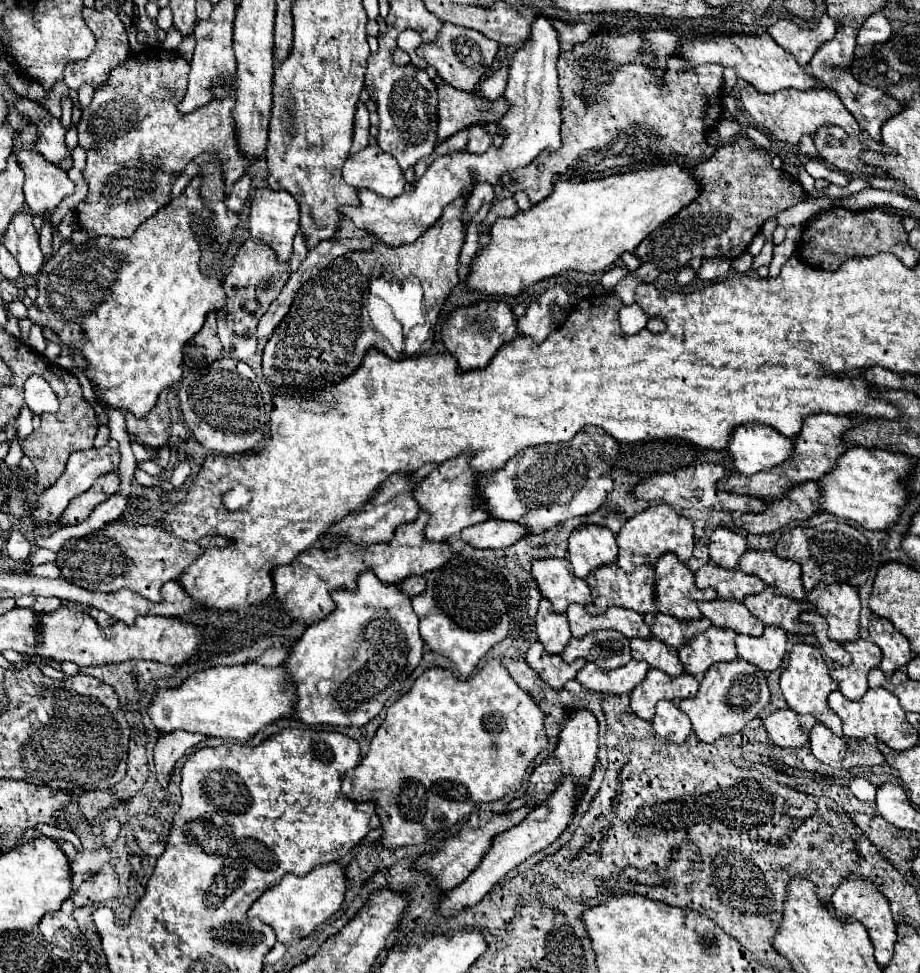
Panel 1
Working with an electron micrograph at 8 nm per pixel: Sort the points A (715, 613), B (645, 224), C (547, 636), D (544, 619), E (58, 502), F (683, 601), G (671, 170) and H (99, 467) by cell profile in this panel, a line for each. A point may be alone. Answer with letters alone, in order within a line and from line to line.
A
B G
C D
E H
F

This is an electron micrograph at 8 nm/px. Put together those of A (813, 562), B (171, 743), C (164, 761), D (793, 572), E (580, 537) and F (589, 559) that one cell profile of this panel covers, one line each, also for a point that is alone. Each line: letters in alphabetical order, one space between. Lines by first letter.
A
B C
D
E F

